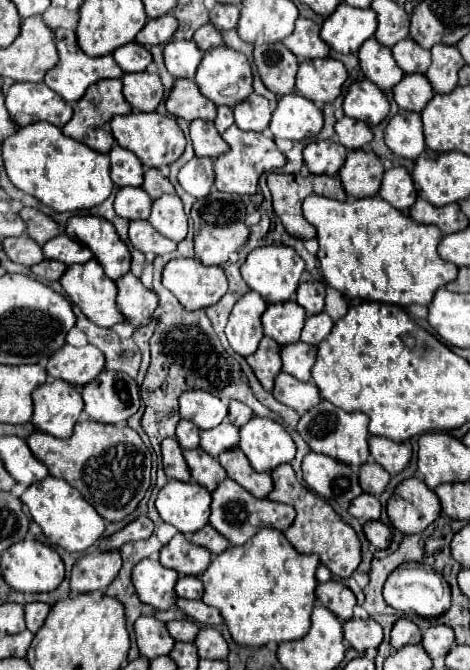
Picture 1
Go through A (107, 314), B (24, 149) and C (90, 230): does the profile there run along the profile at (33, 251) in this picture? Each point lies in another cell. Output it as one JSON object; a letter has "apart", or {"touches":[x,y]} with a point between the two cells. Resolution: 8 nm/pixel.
{"A":"apart","B":"apart","C":"apart"}

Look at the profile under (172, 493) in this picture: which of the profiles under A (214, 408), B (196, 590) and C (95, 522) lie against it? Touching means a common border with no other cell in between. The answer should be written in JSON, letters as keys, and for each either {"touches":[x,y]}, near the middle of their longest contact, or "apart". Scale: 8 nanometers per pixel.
{"A":"apart","B":"apart","C":"apart"}

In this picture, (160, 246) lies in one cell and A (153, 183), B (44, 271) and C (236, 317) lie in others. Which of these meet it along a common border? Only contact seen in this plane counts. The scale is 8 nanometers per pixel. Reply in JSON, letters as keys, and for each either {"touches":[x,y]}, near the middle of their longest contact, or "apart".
{"A":"apart","B":"apart","C":"apart"}

